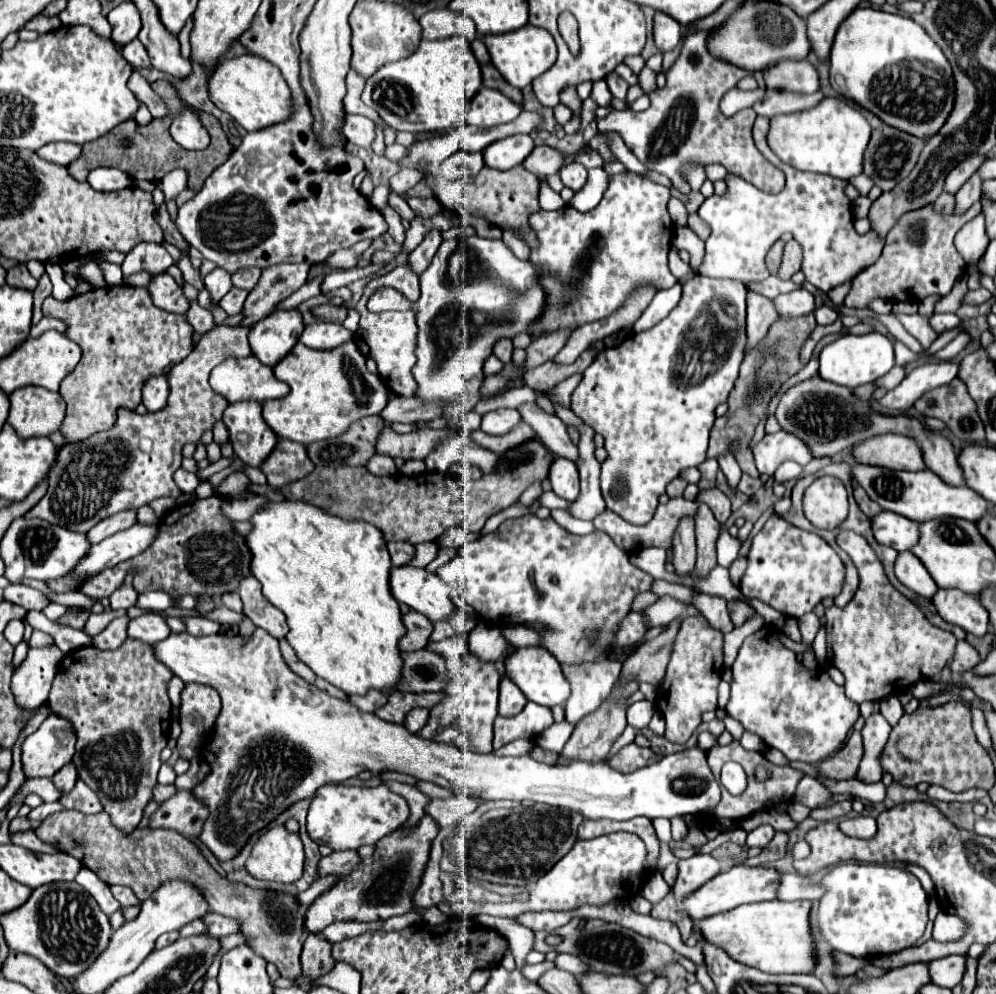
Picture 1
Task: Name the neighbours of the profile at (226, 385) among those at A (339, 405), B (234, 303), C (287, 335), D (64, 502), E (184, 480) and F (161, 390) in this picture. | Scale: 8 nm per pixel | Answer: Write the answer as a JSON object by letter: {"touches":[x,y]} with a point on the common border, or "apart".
{"A":{"touches":[279,380]},"B":"apart","C":{"touches":[261,362]},"D":{"touches":[216,366]},"E":"apart","F":"apart"}

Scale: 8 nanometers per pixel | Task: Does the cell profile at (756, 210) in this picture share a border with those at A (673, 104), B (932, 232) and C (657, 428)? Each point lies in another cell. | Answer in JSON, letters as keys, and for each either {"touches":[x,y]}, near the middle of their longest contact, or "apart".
{"A":{"touches":[772,164]},"B":{"touches":[872,263]},"C":{"touches":[722,278]}}

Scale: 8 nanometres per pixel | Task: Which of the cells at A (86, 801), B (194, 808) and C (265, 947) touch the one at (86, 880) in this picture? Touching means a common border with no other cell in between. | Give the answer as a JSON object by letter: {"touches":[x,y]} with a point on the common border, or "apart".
{"A":"apart","B":"apart","C":{"touches":[97,876]}}

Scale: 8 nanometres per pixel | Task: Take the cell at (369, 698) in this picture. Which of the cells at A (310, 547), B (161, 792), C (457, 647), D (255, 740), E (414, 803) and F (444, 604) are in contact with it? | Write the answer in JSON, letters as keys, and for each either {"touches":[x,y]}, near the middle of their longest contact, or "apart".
{"A":{"touches":[368,691]},"B":"apart","C":"apart","D":{"touches":[358,708]},"E":"apart","F":"apart"}

